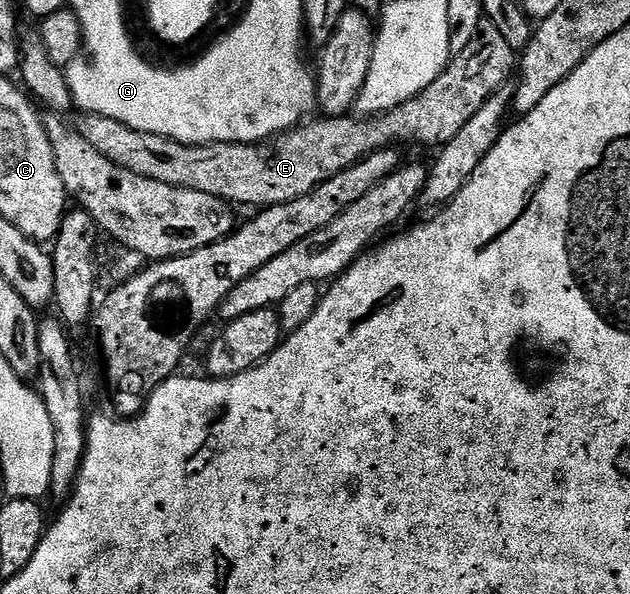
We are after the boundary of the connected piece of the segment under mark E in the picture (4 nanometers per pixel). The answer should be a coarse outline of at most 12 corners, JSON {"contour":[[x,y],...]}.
{"contour":[[484,19],[422,96],[261,144],[182,144],[87,112],[117,166],[232,206],[293,202],[382,148],[457,138],[512,79]]}

